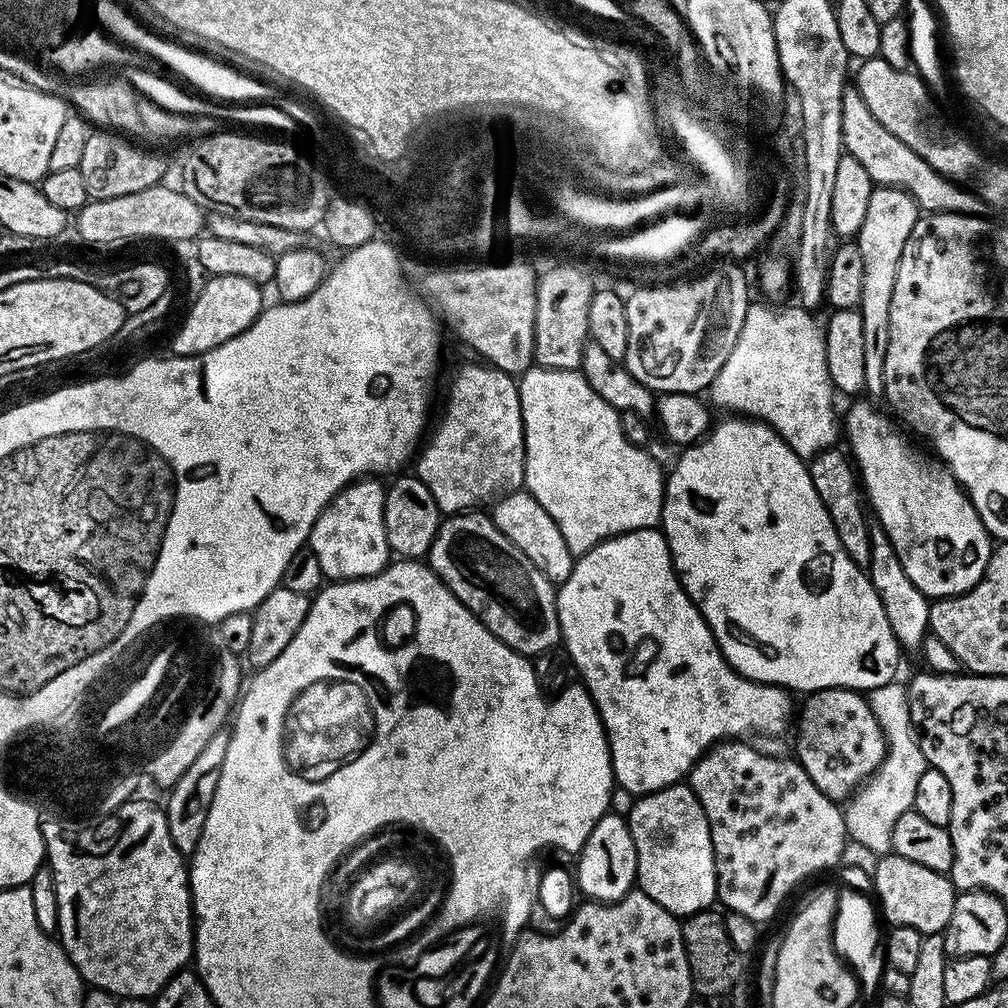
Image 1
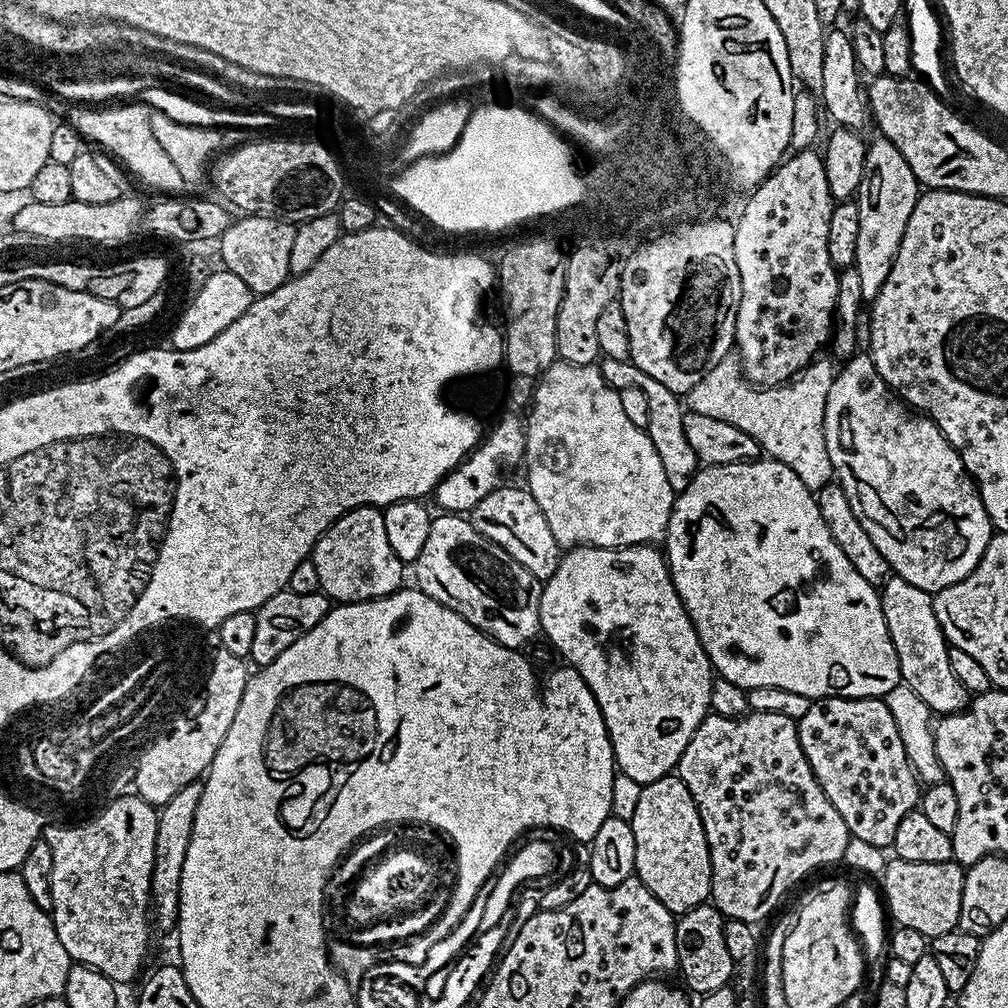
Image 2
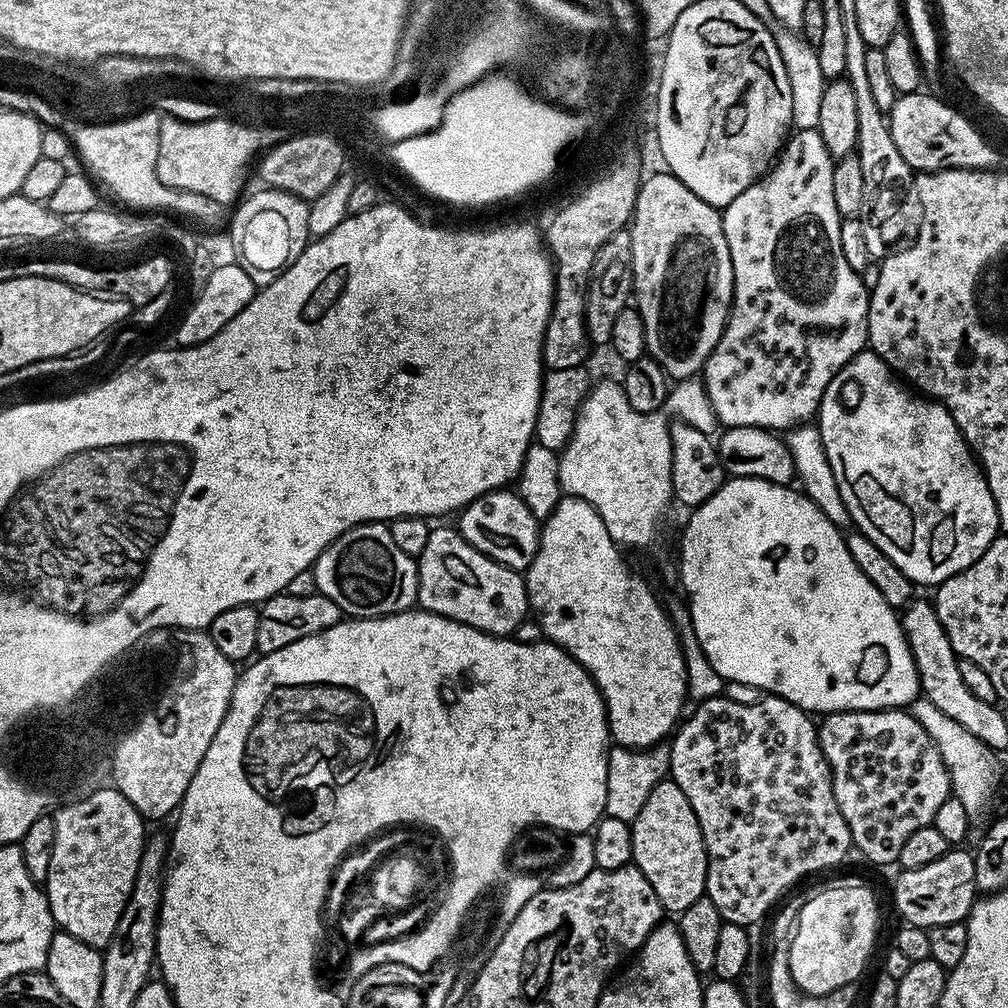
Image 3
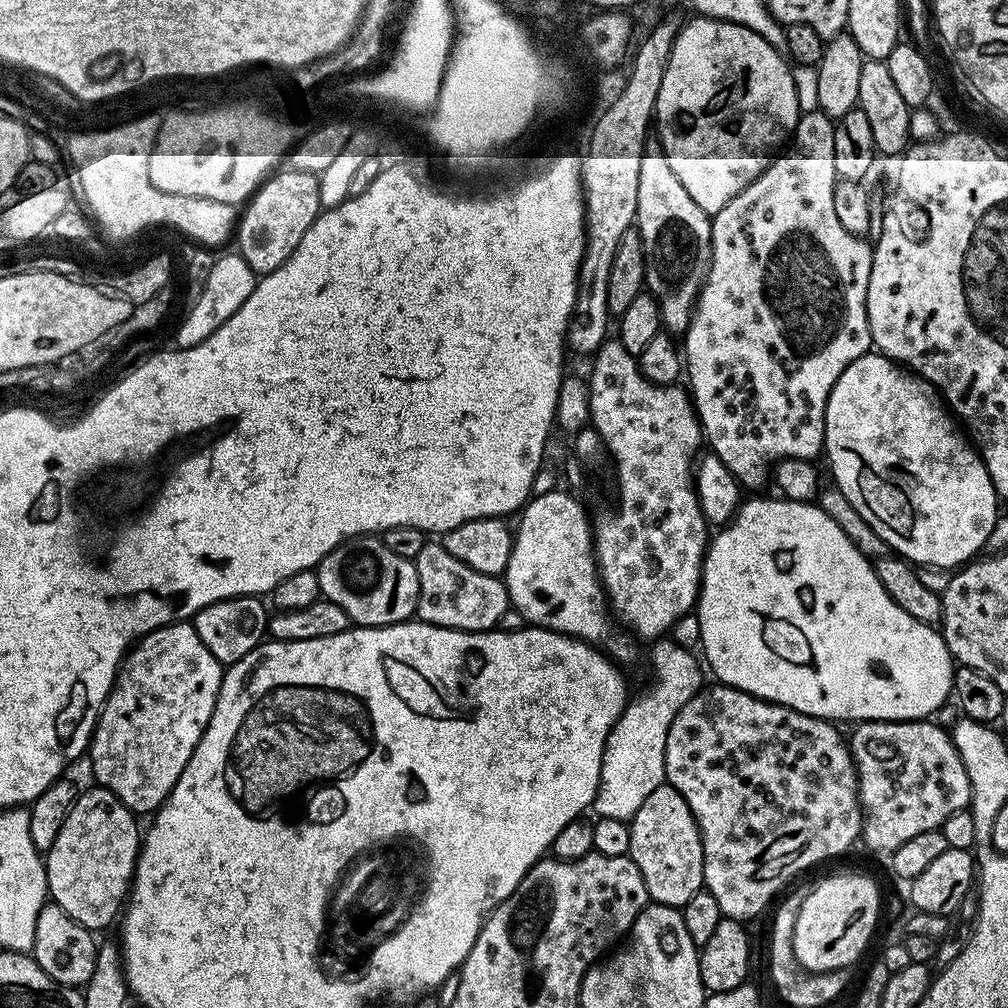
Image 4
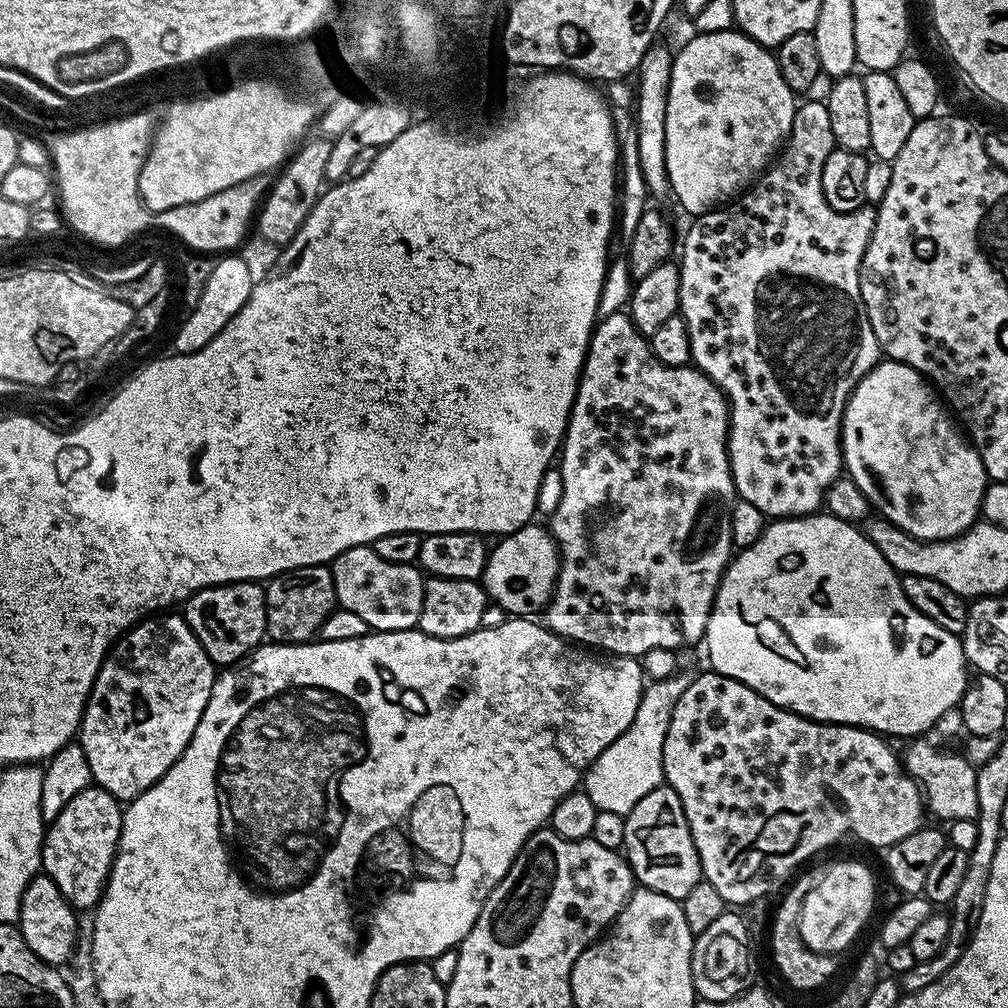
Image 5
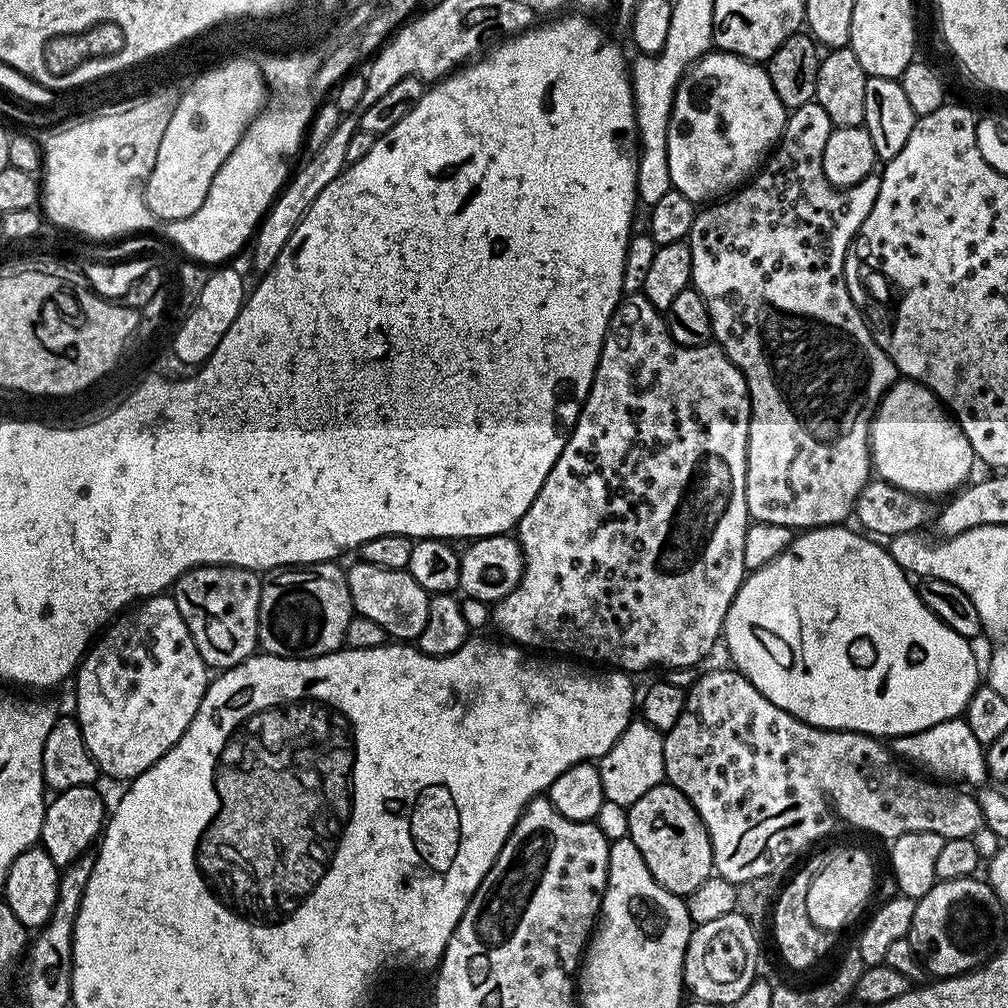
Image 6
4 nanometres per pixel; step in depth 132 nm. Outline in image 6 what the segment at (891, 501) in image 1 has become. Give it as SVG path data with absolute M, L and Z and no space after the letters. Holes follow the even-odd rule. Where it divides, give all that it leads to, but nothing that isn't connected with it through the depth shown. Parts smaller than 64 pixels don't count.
M907 378L897 379L884 393L872 418L870 443L875 475L925 498L959 489L969 479L972 464L977 463L970 438L966 438L956 417L924 384Z

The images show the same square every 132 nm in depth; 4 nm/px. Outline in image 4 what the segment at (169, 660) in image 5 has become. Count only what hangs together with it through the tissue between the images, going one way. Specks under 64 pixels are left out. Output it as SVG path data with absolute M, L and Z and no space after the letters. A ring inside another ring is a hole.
M191 623L167 624L141 636L125 655L108 700L96 720L96 729L92 731L90 757L95 783L101 788L109 788L132 813L155 813L174 790L182 770L186 770L186 762L190 762L190 754L194 754L214 714L224 674L225 669L218 658L206 650Z

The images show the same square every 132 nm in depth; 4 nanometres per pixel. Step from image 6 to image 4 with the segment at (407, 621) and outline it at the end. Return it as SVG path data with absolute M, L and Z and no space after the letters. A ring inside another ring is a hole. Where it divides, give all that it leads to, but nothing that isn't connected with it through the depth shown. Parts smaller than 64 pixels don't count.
M375 535L357 536L344 541L322 557L315 573L320 583L321 597L342 606L353 625L381 628L413 619L418 602L415 563L386 550L383 539Z

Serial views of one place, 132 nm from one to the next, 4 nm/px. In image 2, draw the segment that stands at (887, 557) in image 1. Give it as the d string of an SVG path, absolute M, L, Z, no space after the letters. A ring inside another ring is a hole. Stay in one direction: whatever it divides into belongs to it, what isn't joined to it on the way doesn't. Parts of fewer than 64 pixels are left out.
M893 574L879 589L878 595L882 618L898 658L902 683L910 686L910 690L914 690L914 694L918 694L918 698L922 698L922 702L926 702L934 714L948 716L952 712L965 711L970 703L970 693L966 686L962 686L962 682L958 682L950 666L950 645L938 622L938 614L934 614L933 593Z

